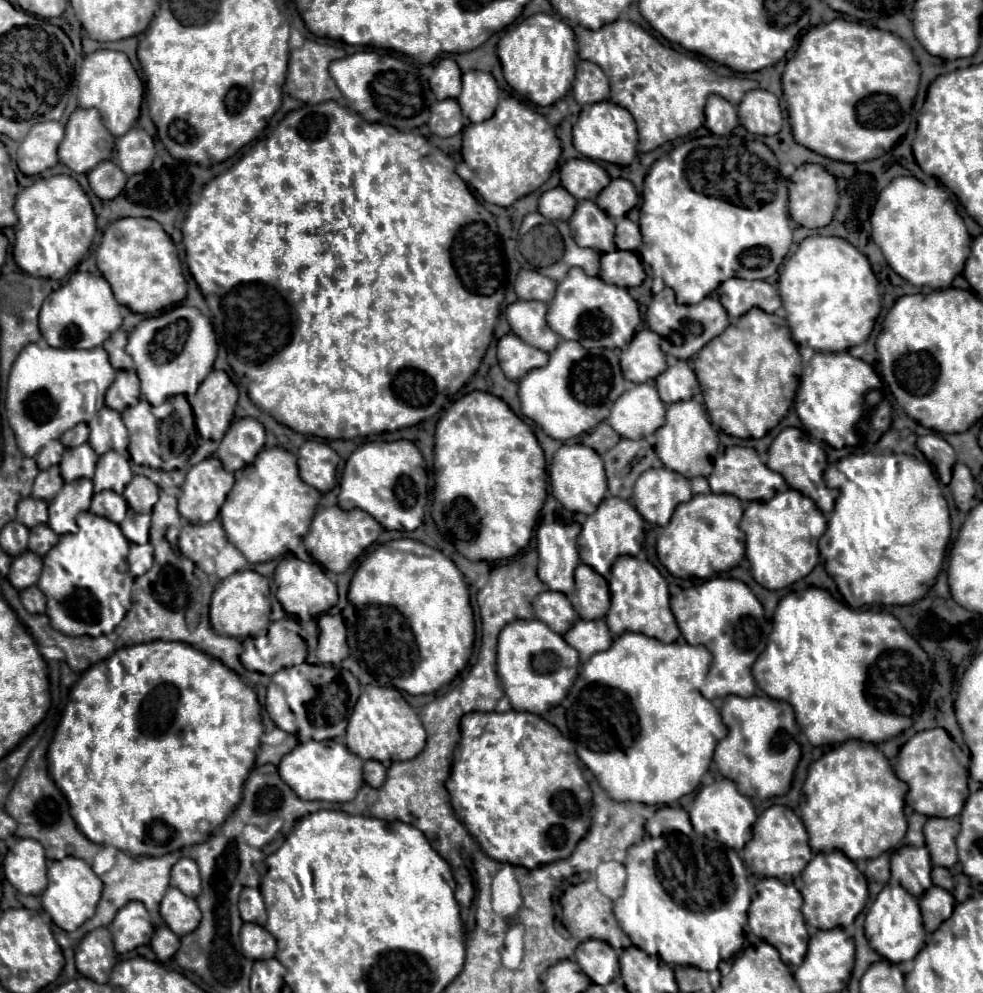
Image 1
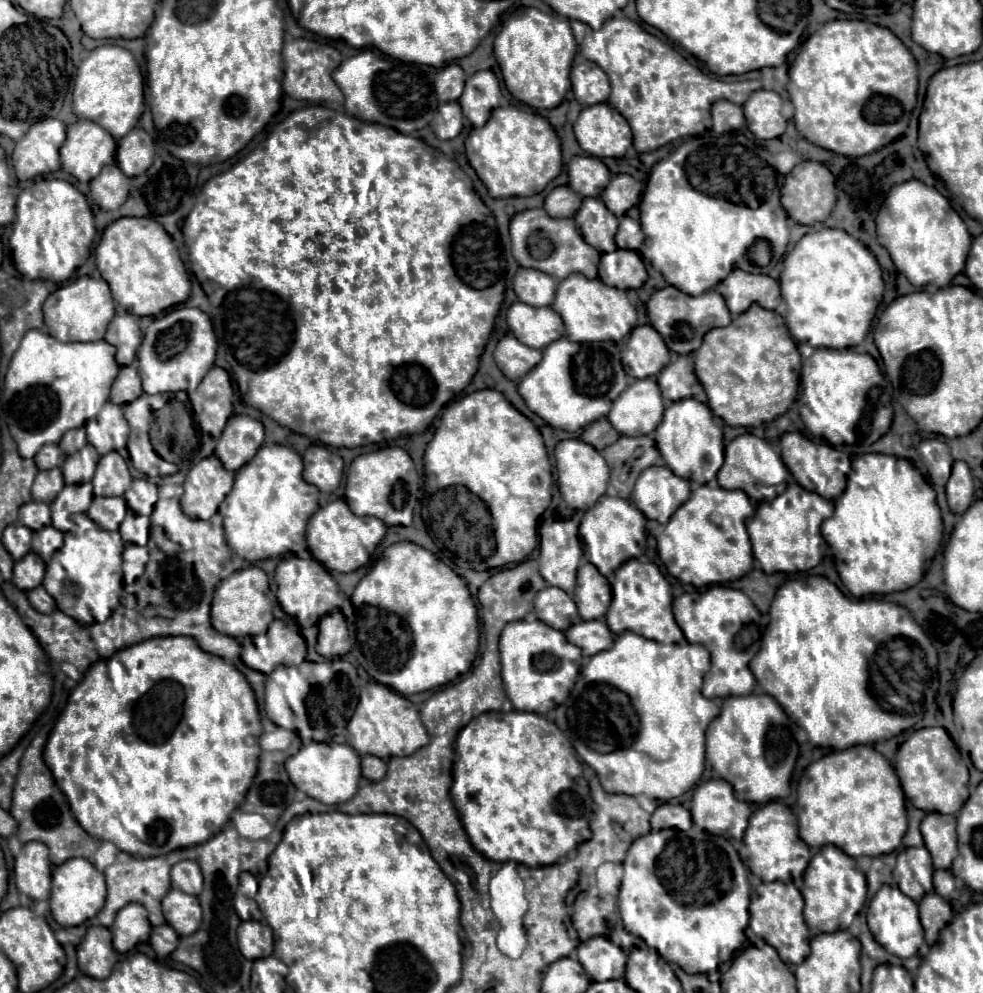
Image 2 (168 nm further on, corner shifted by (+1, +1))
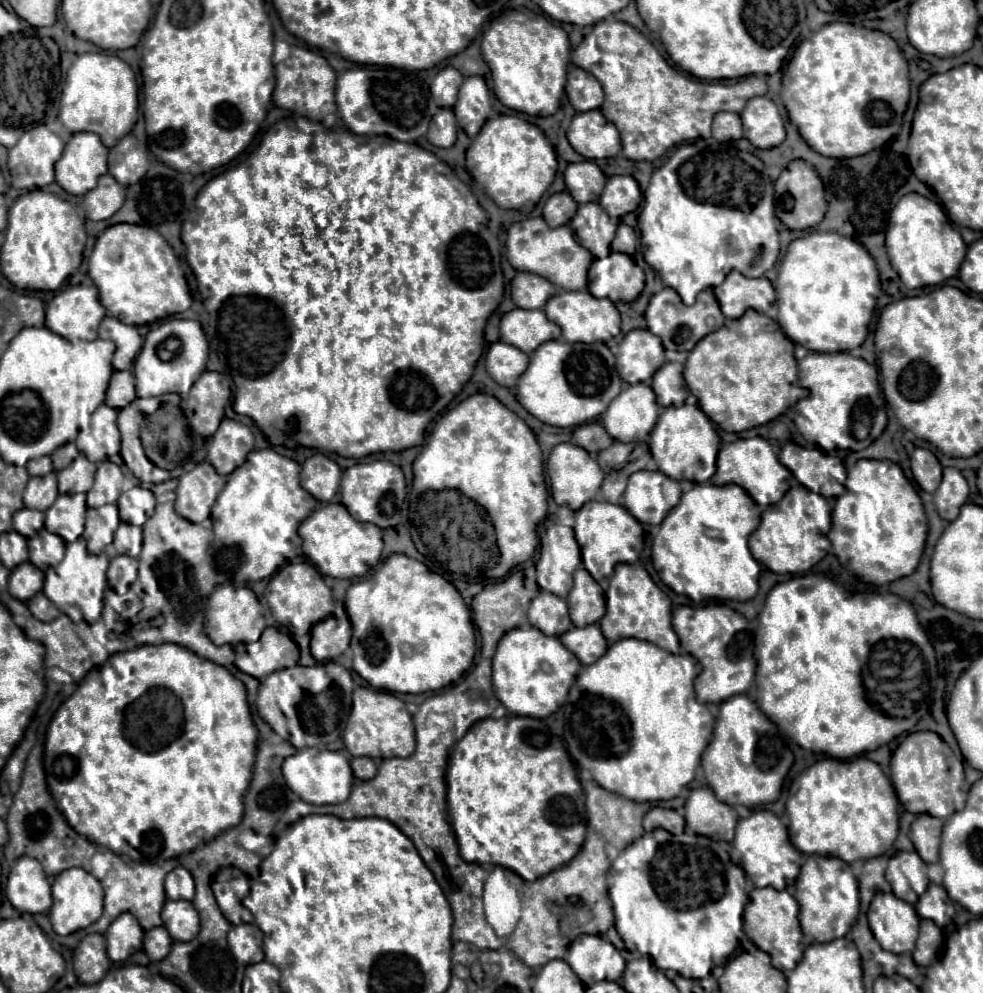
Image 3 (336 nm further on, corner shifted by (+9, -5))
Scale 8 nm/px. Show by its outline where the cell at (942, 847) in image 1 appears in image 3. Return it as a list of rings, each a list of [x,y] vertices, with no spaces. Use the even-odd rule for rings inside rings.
[[[918,815],[910,827],[910,841],[924,863],[938,863],[940,851],[940,831],[944,827],[942,819],[932,815]]]

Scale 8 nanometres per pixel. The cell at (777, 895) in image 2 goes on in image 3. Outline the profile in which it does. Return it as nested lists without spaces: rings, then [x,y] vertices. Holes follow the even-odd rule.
[[[774,887],[754,889],[750,893],[750,903],[744,909],[744,933],[756,943],[758,949],[772,957],[772,965],[780,971],[790,971],[802,959],[802,931],[798,923],[798,903],[786,891],[776,891]]]

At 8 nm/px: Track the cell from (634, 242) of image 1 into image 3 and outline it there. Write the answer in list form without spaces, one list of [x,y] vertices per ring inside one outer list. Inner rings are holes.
[[[620,223],[618,225],[618,231],[616,231],[616,237],[614,237],[614,241],[612,241],[610,247],[612,247],[612,251],[634,255],[636,243],[638,243],[638,239],[636,239],[634,229],[628,227],[628,225],[624,225],[624,223]]]

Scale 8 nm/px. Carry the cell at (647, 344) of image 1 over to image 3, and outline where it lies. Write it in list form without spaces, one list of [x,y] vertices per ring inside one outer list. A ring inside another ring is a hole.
[[[634,329],[626,333],[618,349],[616,371],[626,383],[644,383],[652,379],[664,363],[664,347],[648,329]]]

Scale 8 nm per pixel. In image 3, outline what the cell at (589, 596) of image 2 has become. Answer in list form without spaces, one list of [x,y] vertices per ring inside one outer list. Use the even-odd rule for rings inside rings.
[[[584,569],[574,571],[574,585],[566,597],[569,616],[576,627],[586,627],[604,615],[602,587]]]

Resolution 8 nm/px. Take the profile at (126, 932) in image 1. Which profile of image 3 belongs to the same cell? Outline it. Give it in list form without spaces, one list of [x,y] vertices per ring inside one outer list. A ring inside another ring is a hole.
[[[122,913],[112,921],[104,937],[108,943],[108,957],[112,961],[124,961],[142,949],[144,931],[132,913]]]

